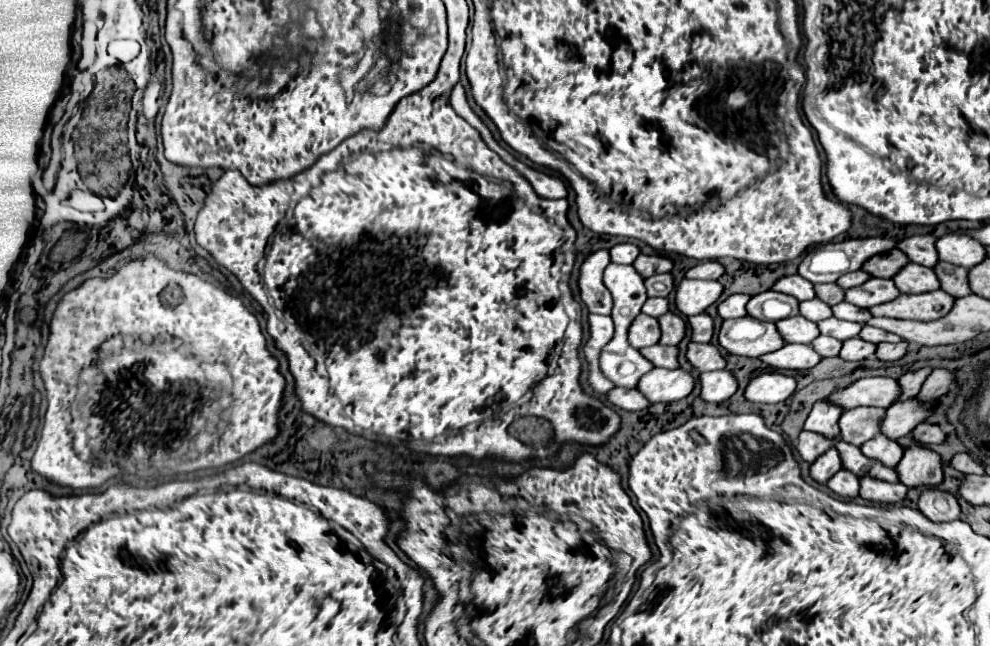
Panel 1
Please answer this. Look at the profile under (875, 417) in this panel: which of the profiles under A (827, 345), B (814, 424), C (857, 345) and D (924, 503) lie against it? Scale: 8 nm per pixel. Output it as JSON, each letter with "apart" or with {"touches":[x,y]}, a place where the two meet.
{"A":"apart","B":{"touches":[838,423]},"C":"apart","D":"apart"}

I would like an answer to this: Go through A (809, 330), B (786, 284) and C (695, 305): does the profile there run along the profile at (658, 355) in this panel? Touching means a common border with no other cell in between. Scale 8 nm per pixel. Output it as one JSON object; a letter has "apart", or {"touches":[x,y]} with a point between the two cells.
{"A":"apart","B":"apart","C":"apart"}

